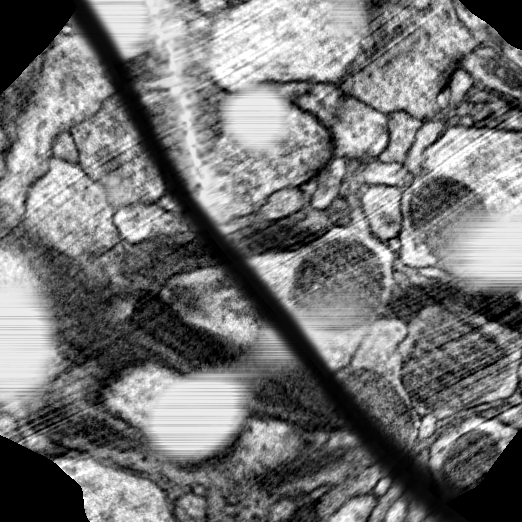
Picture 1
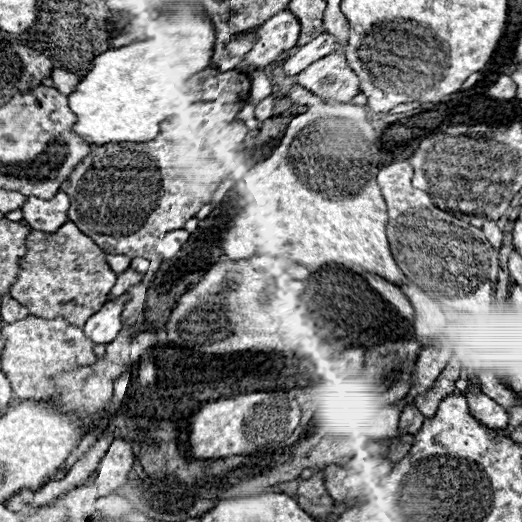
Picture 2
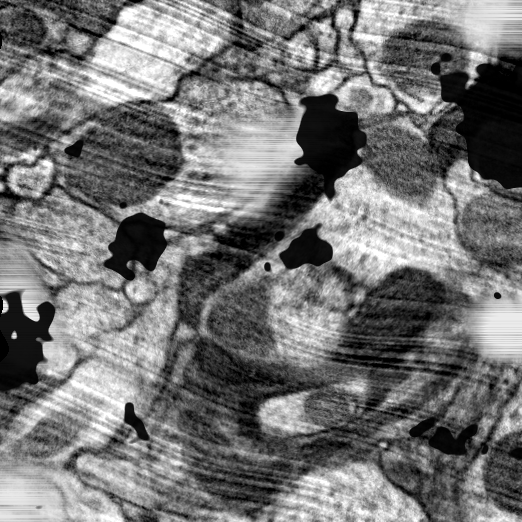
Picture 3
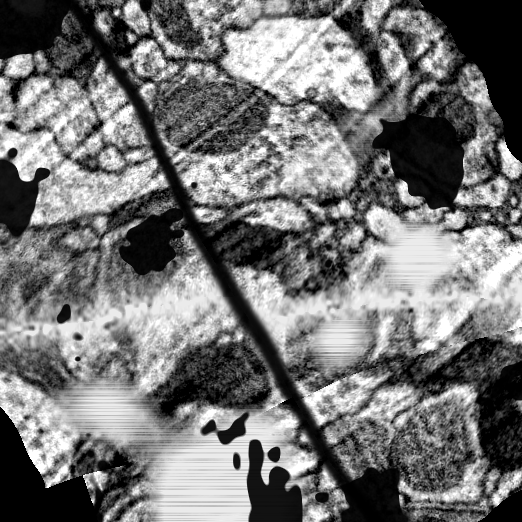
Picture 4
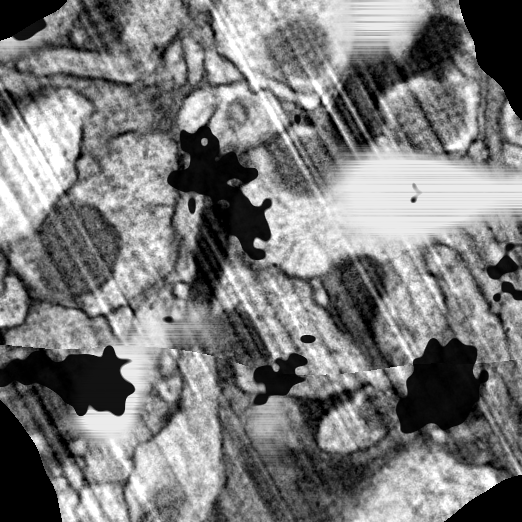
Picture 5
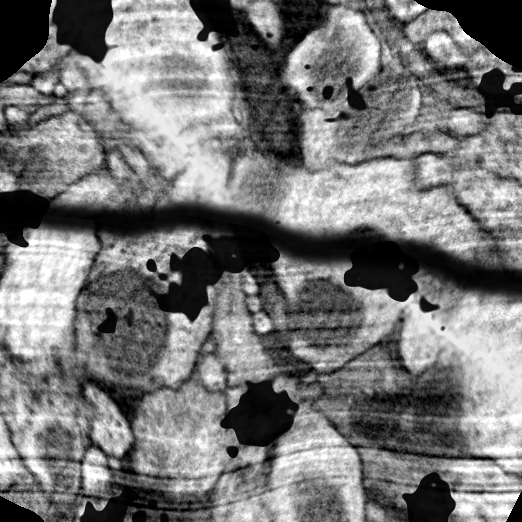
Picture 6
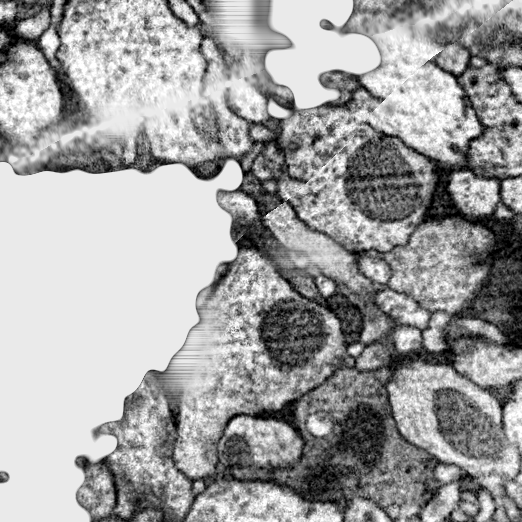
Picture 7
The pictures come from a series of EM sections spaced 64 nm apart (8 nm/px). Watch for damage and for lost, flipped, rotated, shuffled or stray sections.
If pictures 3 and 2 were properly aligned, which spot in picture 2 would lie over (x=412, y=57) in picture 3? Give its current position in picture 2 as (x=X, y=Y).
(x=394, y=52)

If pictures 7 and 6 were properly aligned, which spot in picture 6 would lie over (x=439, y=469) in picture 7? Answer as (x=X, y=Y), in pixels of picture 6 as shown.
(x=373, y=508)

